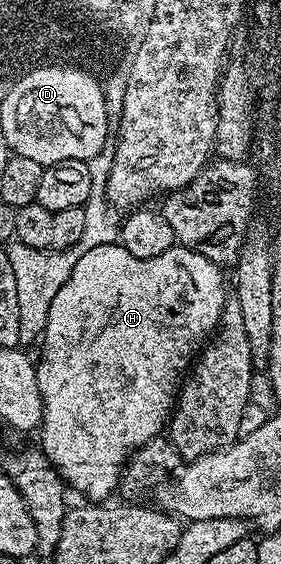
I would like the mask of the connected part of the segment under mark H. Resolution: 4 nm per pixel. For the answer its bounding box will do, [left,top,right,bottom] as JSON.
[36,243,228,503]

